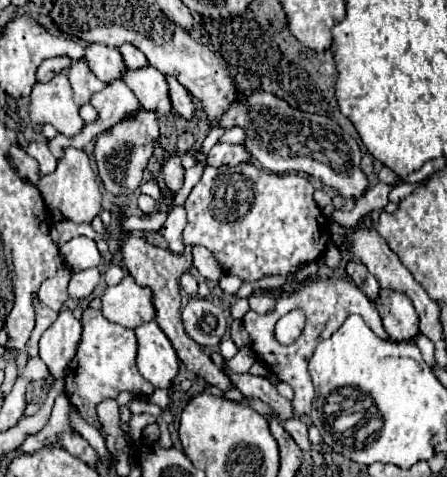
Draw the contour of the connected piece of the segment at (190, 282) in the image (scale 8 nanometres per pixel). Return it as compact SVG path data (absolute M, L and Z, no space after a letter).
M189 272L184 273L180 277L179 284L180 286L182 286L184 291L189 295L192 294L194 296L197 294L197 289L198 289L197 280Z

